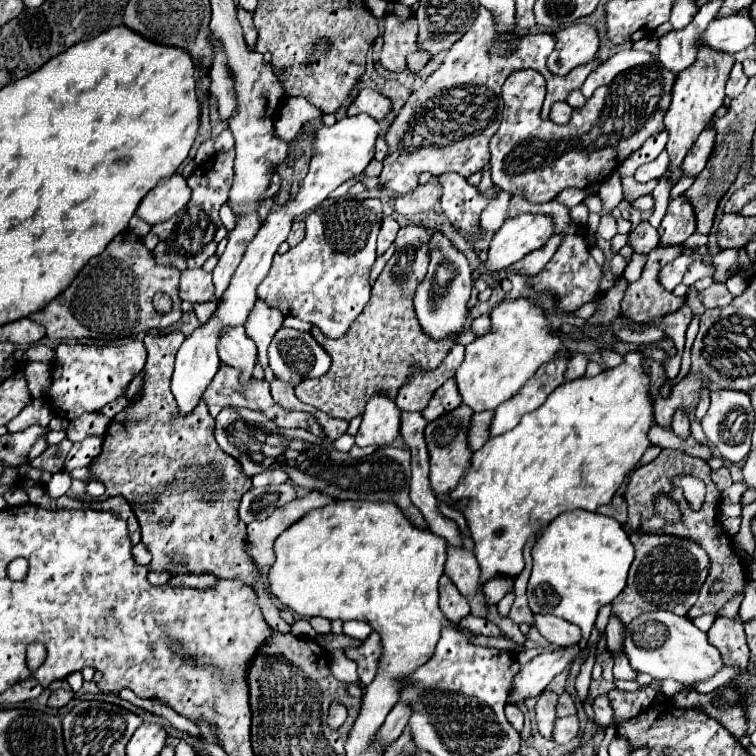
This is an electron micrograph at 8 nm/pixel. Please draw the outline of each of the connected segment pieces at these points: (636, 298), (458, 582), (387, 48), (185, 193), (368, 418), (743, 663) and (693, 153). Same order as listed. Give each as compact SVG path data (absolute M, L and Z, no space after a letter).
M682 245L670 247L657 246L649 253L641 278L639 278L637 282L629 284L627 290L625 290L625 296L623 296L623 300L621 300L621 314L623 314L623 316L627 316L629 320L633 320L633 322L637 322L637 324L643 324L643 322L651 322L651 320L663 318L663 316L667 316L667 314L673 314L673 312L677 312L677 310L687 302L685 296L679 298L679 296L673 296L671 292L667 292L665 288L659 288L659 282L657 281L659 270L661 270L665 264L674 260L677 256L680 256L683 250L684 247Z
M447 548L447 564L445 574L453 580L457 590L467 598L471 606L471 614L483 616L487 612L487 604L483 592L479 588L479 564L473 552L465 548Z
M389 14L385 16L385 34L383 34L383 50L381 50L381 64L391 70L391 72L401 72L405 68L405 56L409 52L415 52L415 44L417 44L417 20L415 16L411 16L407 22L401 22L397 16Z
M175 172L171 178L161 180L157 188L147 192L147 196L141 200L137 208L137 214L149 224L165 222L173 214L177 214L181 208L185 208L189 198L191 198L191 190L185 178Z
M373 396L365 408L361 428L355 436L357 446L387 446L399 436L401 410L387 396Z
M717 616L711 630L707 632L707 636L709 636L709 642L721 652L725 666L739 666L739 668L747 670L749 648L745 642L743 620L739 616L737 618Z
M715 126L705 128L701 132L701 136L697 138L697 142L693 144L693 148L689 150L685 162L683 162L683 174L687 176L697 176L701 174L701 170L705 168L711 150L713 150L713 140L715 140Z

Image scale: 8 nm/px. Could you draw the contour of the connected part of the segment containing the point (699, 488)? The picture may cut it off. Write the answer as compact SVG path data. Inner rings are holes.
M687 474L675 476L673 478L673 490L675 488L683 490L683 498L689 502L689 506L693 510L701 508L703 500L705 500L705 484L699 478L693 478L693 476L687 476Z

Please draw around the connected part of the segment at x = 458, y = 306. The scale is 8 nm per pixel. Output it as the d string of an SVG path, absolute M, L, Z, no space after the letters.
M435 232L429 244L431 244L429 272L425 274L425 280L417 286L413 302L423 332L433 340L445 340L449 336L461 334L465 326L469 312L467 302L471 294L471 268L467 258L441 232Z

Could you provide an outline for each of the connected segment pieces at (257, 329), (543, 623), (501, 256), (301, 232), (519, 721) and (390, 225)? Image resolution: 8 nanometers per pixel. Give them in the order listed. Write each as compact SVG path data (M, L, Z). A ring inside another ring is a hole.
M257 298L253 312L249 312L249 320L245 322L245 334L255 342L258 361L264 369L269 366L268 348L271 338L281 328L283 320L285 320L285 316L277 308L269 306Z
M535 616L535 628L541 632L541 636L551 642L553 646L559 648L567 648L567 646L575 646L577 642L581 642L581 630L571 624L565 622L561 618L555 616Z
M521 214L505 224L495 232L489 244L489 258L485 262L487 272L499 272L529 252L541 248L553 234L553 222L549 216L533 216Z
M295 220L286 242L290 247L295 247L299 242L301 242L301 240L303 240L303 236L305 236L305 222L303 222L303 220Z
M507 704L507 706L505 706L505 716L507 716L509 724L511 724L517 732L521 732L521 728L523 728L523 712L521 712L515 704Z
M385 216L385 218L383 218L383 224L381 224L379 240L377 240L377 254L379 254L379 256L393 244L393 240L395 240L395 236L397 236L397 230L399 230L397 220L393 220L391 216Z

